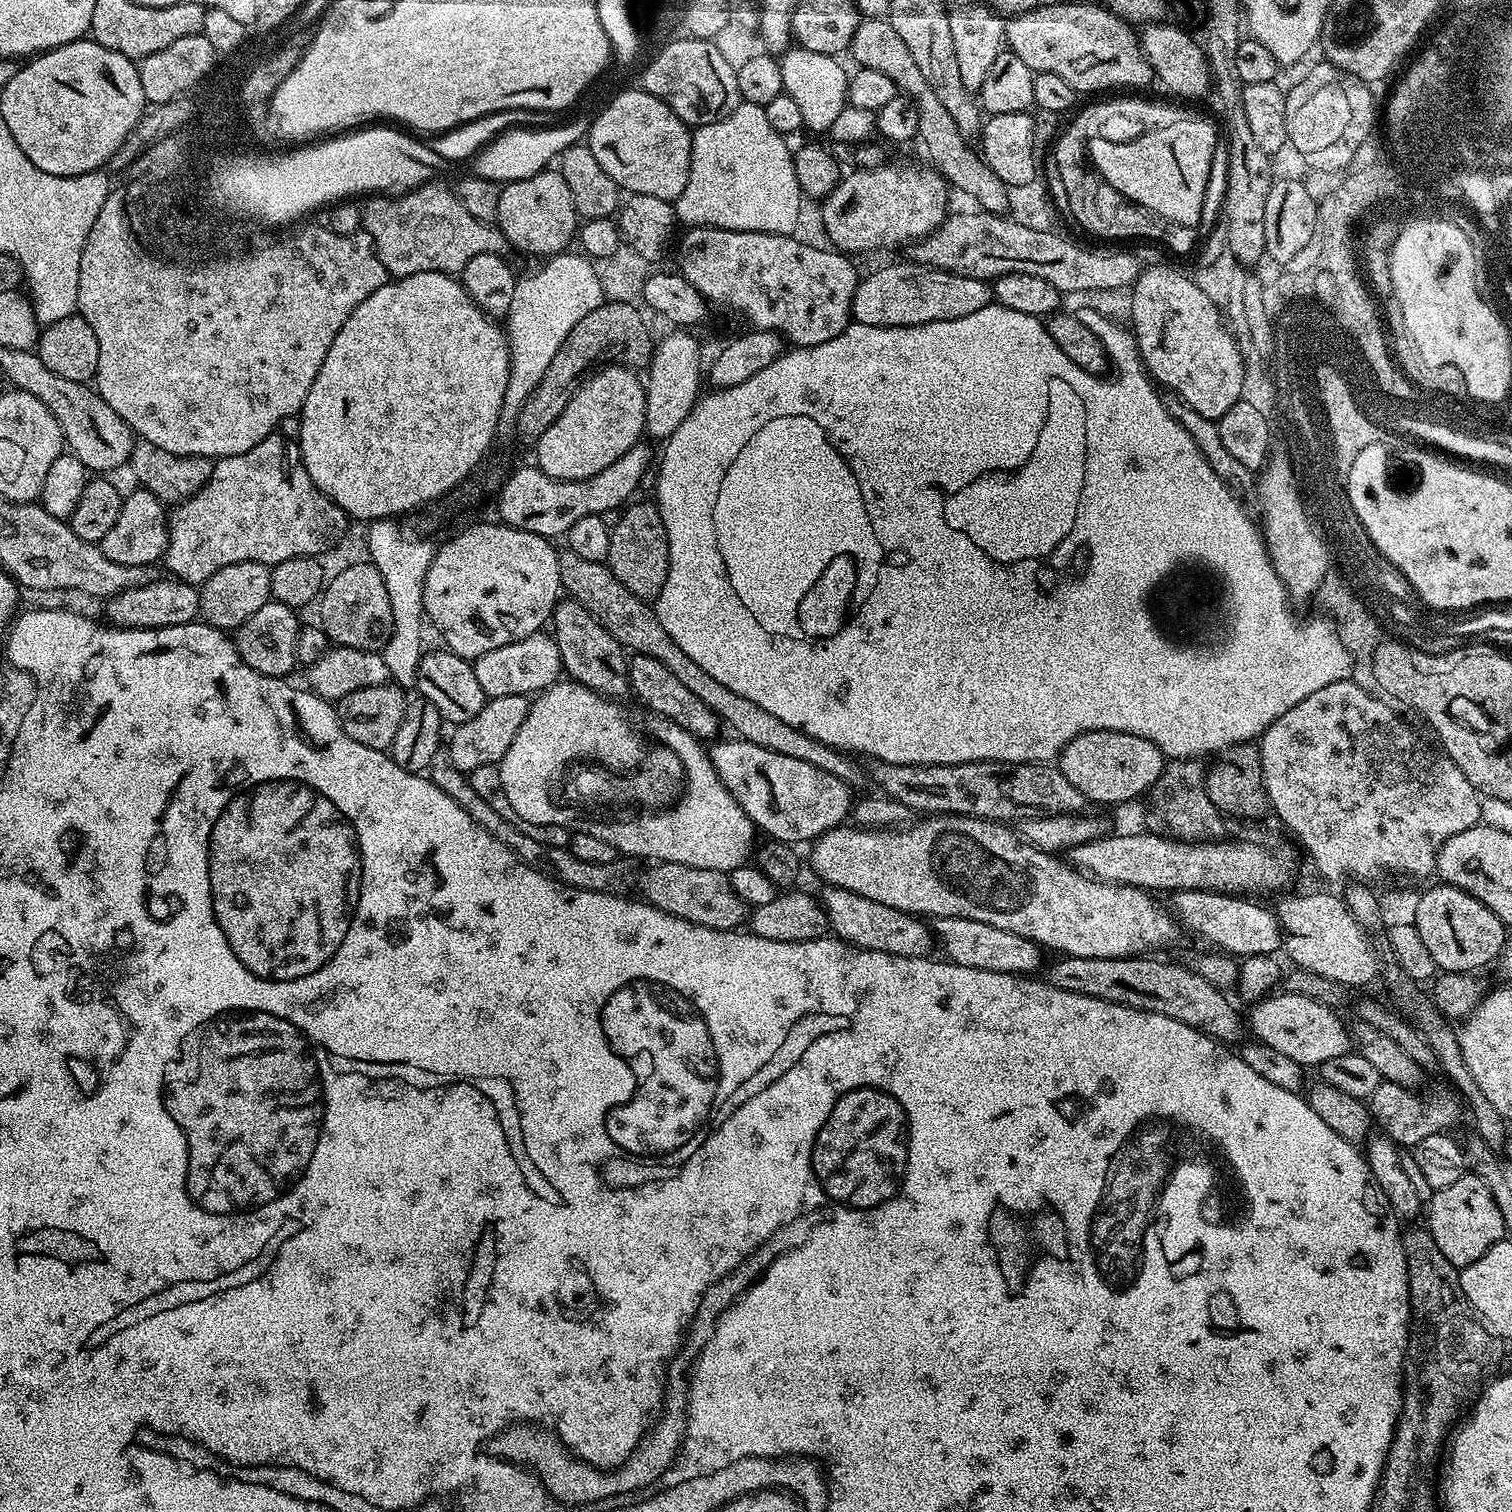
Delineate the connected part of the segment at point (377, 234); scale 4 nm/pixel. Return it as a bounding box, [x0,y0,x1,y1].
[363,183,506,277]

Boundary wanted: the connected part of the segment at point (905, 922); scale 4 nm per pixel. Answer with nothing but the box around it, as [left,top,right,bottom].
[818,888,934,957]

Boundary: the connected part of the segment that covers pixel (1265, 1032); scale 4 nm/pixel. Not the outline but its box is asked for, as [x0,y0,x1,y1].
[1246,990,1353,1066]

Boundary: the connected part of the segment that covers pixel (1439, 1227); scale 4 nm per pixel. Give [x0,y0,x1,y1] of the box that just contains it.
[1426,1171,1505,1270]

